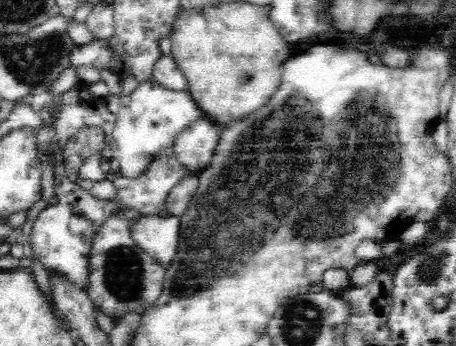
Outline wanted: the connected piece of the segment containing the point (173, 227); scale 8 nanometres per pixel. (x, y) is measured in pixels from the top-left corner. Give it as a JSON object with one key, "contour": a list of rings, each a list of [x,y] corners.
{"contour":[[[158,215],[141,216],[130,220],[130,234],[136,246],[142,249],[148,256],[151,256],[158,266],[168,268],[172,264],[172,258],[176,256],[180,238],[180,217]]]}

